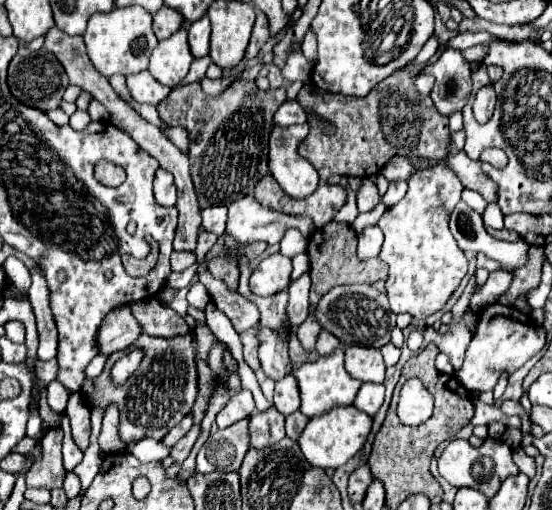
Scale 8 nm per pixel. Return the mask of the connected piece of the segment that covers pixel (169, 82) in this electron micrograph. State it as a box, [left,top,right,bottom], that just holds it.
[149,30,193,88]

